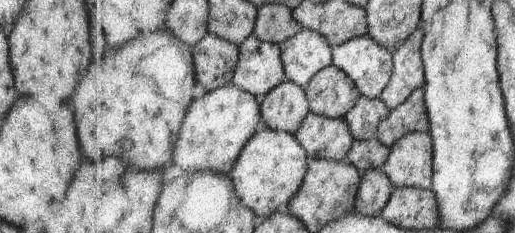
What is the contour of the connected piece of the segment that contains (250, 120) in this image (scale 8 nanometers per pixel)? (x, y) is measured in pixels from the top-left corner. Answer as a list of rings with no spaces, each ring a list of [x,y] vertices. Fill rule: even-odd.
[[[235,84],[221,87],[194,100],[175,145],[176,164],[187,173],[217,170],[229,174],[247,142],[262,129],[260,100]]]

